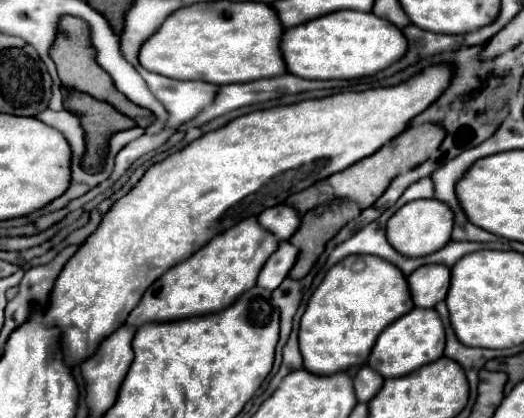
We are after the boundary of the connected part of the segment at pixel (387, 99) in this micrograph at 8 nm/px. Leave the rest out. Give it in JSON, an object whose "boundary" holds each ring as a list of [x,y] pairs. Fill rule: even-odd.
{"boundary":[[[444,62],[424,68],[396,86],[364,92],[340,92],[290,106],[256,110],[234,118],[218,130],[202,134],[186,148],[170,154],[158,164],[152,164],[138,184],[118,202],[114,202],[114,206],[104,214],[98,230],[88,236],[78,252],[68,260],[54,284],[46,304],[46,318],[62,334],[62,350],[66,360],[72,366],[86,360],[98,348],[100,340],[110,336],[110,332],[126,322],[128,314],[136,308],[152,282],[156,282],[174,264],[192,256],[216,234],[232,228],[242,218],[258,216],[266,208],[284,202],[288,198],[288,188],[292,196],[380,150],[442,96],[444,88],[450,86],[452,72],[454,68]]]}

